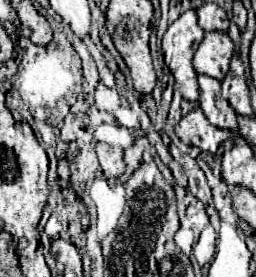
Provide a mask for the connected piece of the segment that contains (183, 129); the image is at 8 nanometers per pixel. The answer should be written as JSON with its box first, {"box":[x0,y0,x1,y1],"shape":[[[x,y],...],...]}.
{"box":[174,106,240,154],"shape":[[[196,106],[192,112],[182,116],[182,120],[176,124],[174,130],[176,130],[176,136],[184,144],[198,146],[204,154],[214,154],[224,140],[240,138],[238,132],[220,130],[220,128],[208,124],[208,120],[206,120],[204,112],[200,110],[200,106]]]}

